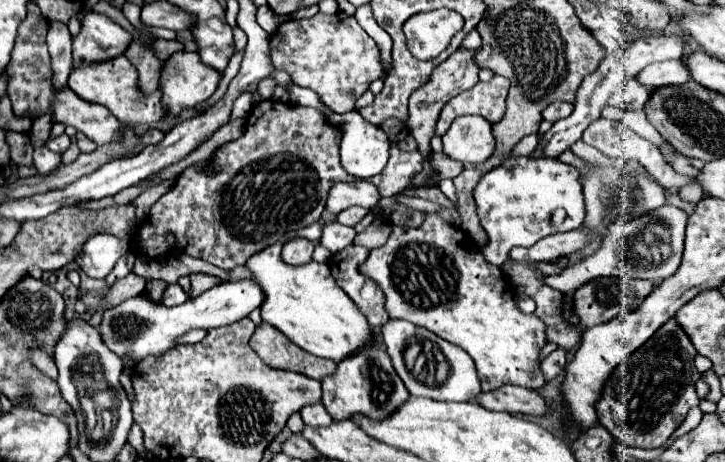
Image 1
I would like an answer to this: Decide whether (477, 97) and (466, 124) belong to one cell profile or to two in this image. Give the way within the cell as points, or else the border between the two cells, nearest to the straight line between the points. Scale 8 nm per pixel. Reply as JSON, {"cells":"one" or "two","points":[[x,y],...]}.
{"cells":"two","points":[[442,136],[449,130],[451,123],[453,123],[453,121],[457,117],[460,117],[461,115],[480,115],[481,117],[488,119],[492,124]]}

